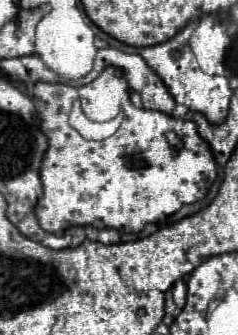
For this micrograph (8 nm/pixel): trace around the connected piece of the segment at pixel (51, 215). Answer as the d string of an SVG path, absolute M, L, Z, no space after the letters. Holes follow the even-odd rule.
M106 67L98 79L84 87L70 87L70 85L52 85L52 83L36 83L34 87L34 107L40 115L40 129L48 137L48 151L42 163L42 183L44 193L36 205L36 217L40 225L54 235L62 235L70 227L92 225L96 229L118 229L124 233L140 233L148 223L162 223L166 217L174 215L182 205L196 203L198 199L206 197L212 181L216 179L216 161L208 143L198 135L198 127L194 121L176 119L162 111L152 109L138 109L130 103L129 86L122 77L122 71L116 67ZM94 93L110 93L110 107L118 107L124 111L124 123L116 135L104 141L88 141L76 129L68 125L68 113L72 109L74 97L80 97L82 103L92 103ZM174 131L180 135L182 149L174 151L166 141L166 133Z

